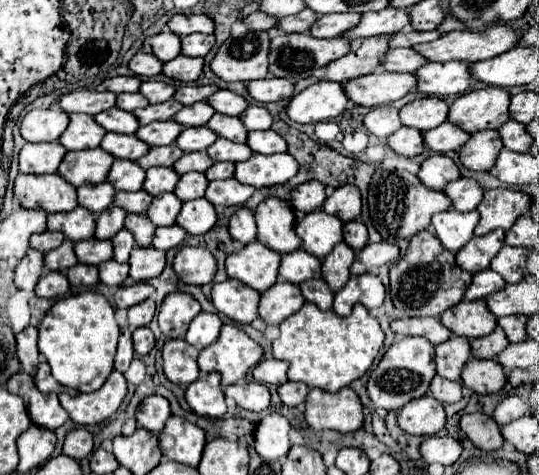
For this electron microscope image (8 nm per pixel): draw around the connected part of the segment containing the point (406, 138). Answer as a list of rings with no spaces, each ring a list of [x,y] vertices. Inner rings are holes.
[[[401,127],[397,129],[393,135],[387,137],[387,145],[403,155],[403,157],[417,157],[425,151],[425,145],[423,145],[423,135],[421,131],[413,129],[413,127]]]

